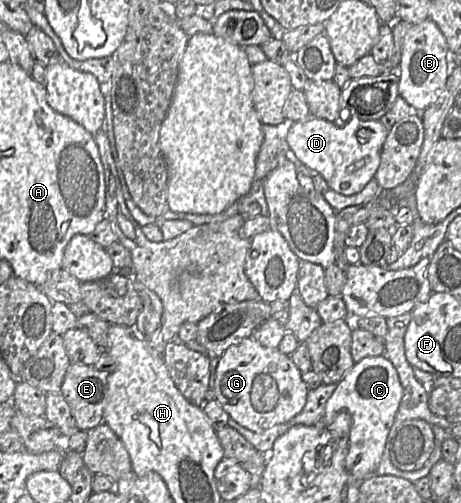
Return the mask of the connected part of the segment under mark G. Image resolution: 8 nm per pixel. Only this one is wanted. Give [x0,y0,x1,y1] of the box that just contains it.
[215,337,309,433]

